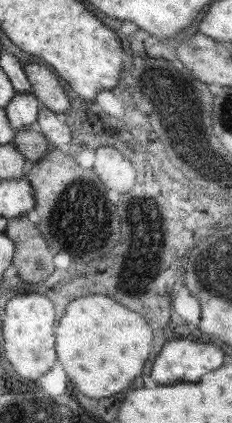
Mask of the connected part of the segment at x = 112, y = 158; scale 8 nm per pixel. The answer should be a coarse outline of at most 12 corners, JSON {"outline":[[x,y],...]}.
{"outline":[[111,147],[95,151],[91,169],[107,189],[129,191],[135,169]]}

